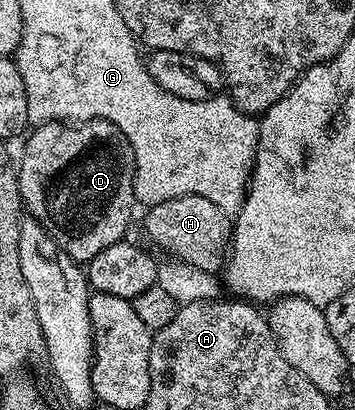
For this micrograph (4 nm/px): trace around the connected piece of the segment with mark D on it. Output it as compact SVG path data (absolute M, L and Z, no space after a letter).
M86 120L75 126L53 122L35 125L27 136L24 157L18 167L20 199L27 215L38 221L55 238L60 249L77 262L92 260L94 254L102 254L106 246L114 246L125 239L124 231L132 220L132 202L136 195L132 181L136 174L136 159L122 130L108 120Z

